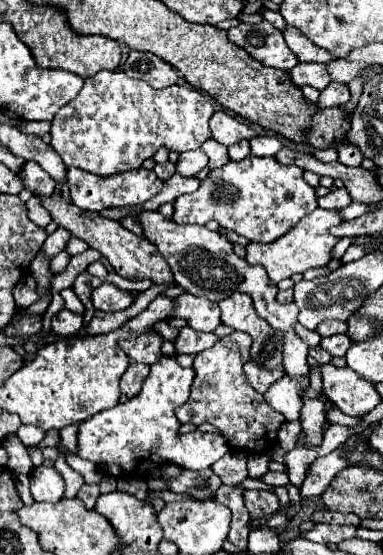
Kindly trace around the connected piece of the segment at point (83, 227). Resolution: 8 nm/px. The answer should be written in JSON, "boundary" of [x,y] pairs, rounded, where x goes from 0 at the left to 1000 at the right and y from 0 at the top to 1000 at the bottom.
{"boundary":[[[94,351],[110,366],[110,373],[125,377],[125,384],[136,387],[136,395],[167,409],[172,416],[183,416],[193,427],[214,431],[219,438],[230,438],[230,445],[261,452],[282,470],[287,477],[298,481],[298,488],[329,503],[345,503],[345,499],[360,499],[360,503],[397,503],[402,510],[444,510],[449,506],[449,492],[444,492],[444,481],[433,474],[433,467],[413,456],[407,441],[397,441],[381,427],[360,427],[350,423],[345,416],[324,413],[308,398],[292,398],[292,395],[272,395],[261,391],[256,384],[240,384],[240,380],[219,380],[219,377],[204,377],[193,366],[172,362],[162,351],[136,351],[136,355],[104,355]]]}

